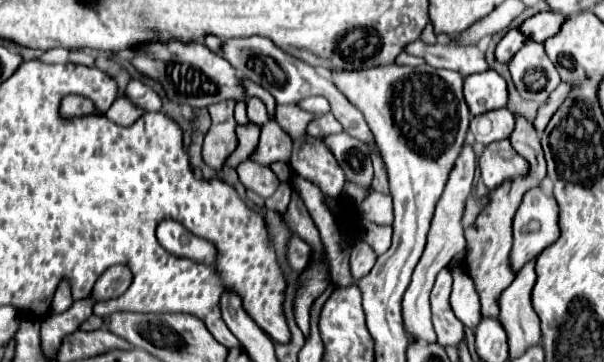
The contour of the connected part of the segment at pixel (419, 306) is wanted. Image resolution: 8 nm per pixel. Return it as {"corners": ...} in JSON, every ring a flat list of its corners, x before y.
{"corners":[[465,143,451,175,449,175,449,181,445,185,445,191,439,199,439,205,435,209,435,215,433,215,433,221,431,221,431,231,427,235,427,245,425,245,425,251,413,271,413,279,405,291,405,297,403,297,403,321,405,321,405,327,407,331,411,333,413,339,423,339,423,341,435,341,437,335,433,331,433,325,431,325,431,311,429,311,429,293,433,289,433,283,435,283,435,277,437,273,447,267,451,263,451,259,461,253,465,249,465,237,463,237,463,227,461,227,461,215,463,215,463,207,465,207,465,199,469,197,471,193,471,183,473,183,473,171,475,171,475,153,471,149,469,143]]}

